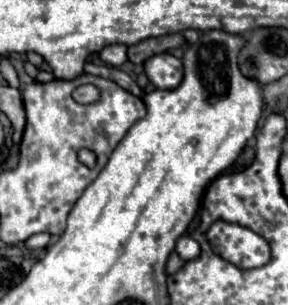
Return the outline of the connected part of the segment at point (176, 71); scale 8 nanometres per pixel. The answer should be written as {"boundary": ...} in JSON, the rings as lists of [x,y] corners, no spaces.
{"boundary":[[[170,53],[150,57],[144,63],[144,69],[156,89],[176,89],[184,77],[182,61]]]}

